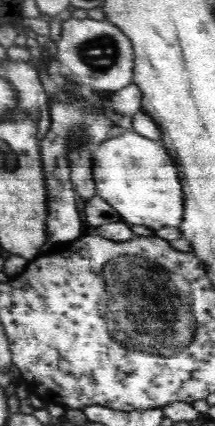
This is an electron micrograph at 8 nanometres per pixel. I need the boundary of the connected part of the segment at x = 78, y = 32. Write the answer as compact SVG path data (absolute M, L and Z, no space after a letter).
M70 18L62 21L61 38L56 42L58 50L58 65L73 77L73 80L81 85L87 84L94 90L116 91L129 86L132 83L132 68L134 66L134 51L130 40L120 28L112 26L106 18L95 20L90 18Z

